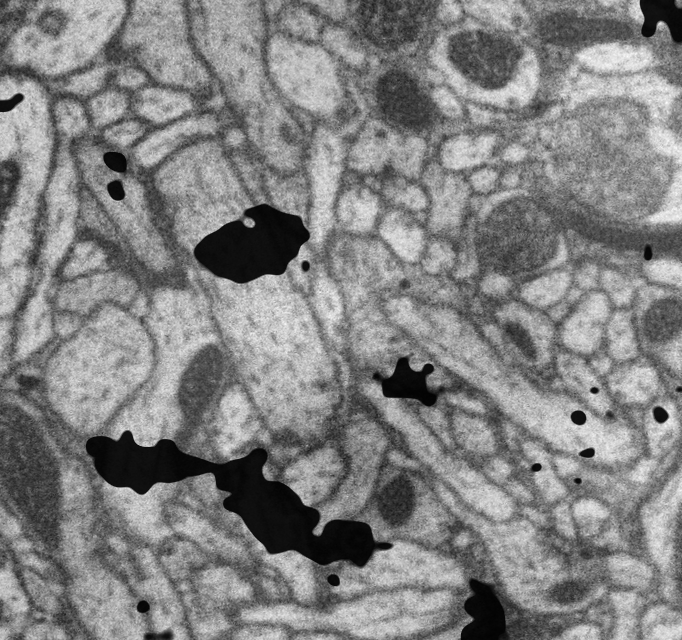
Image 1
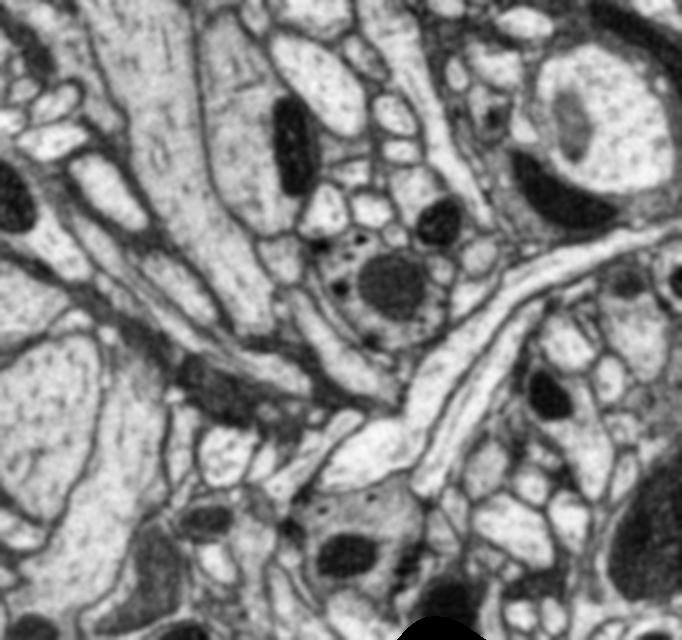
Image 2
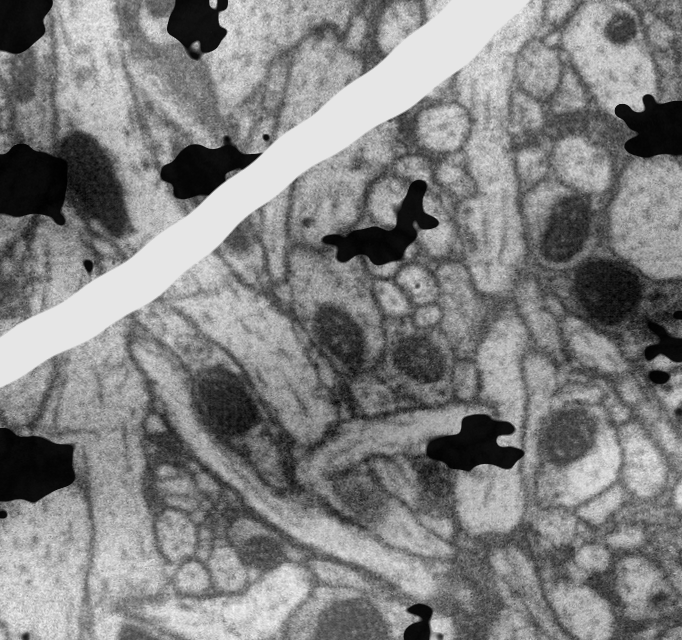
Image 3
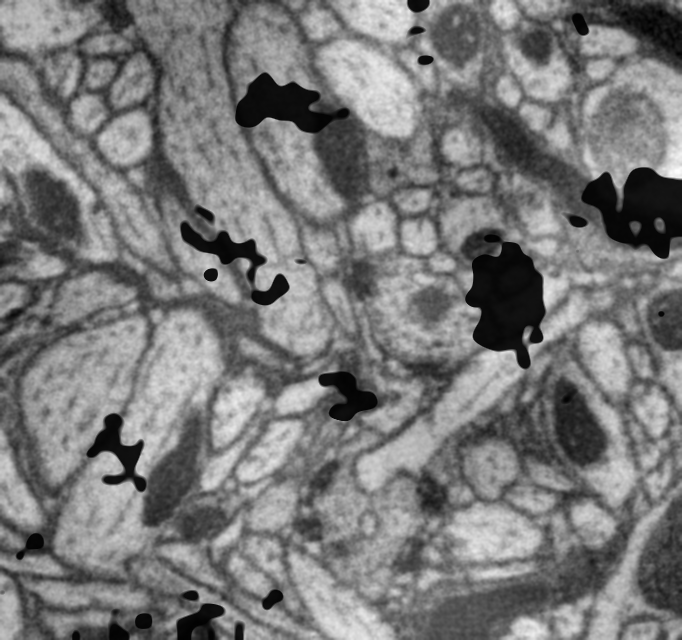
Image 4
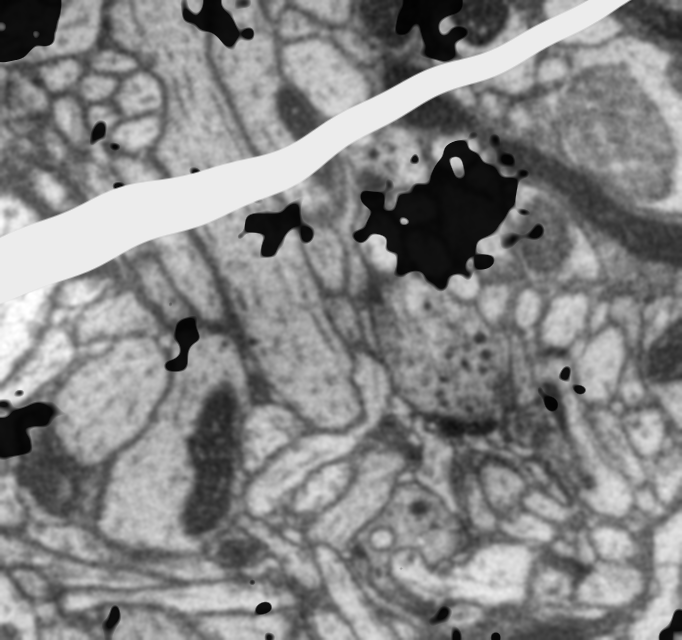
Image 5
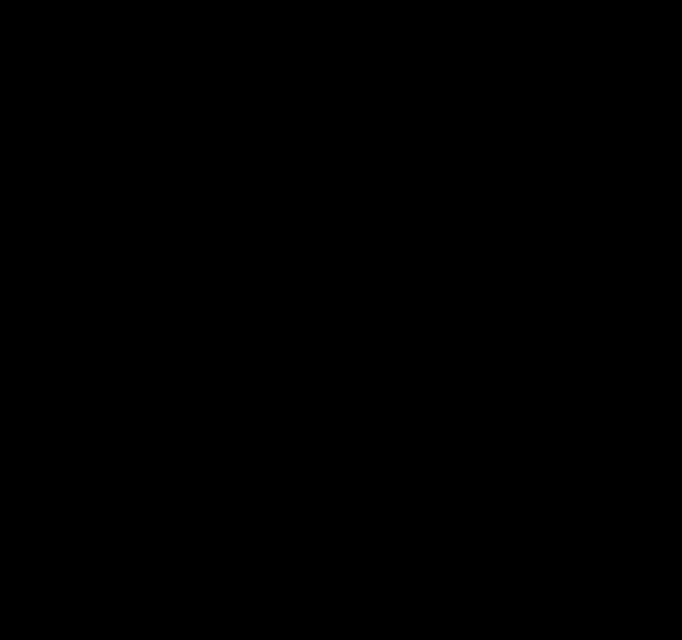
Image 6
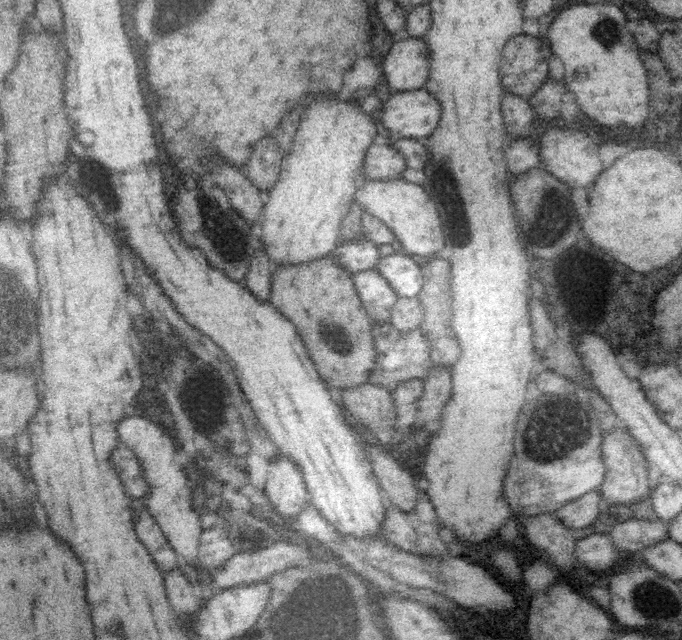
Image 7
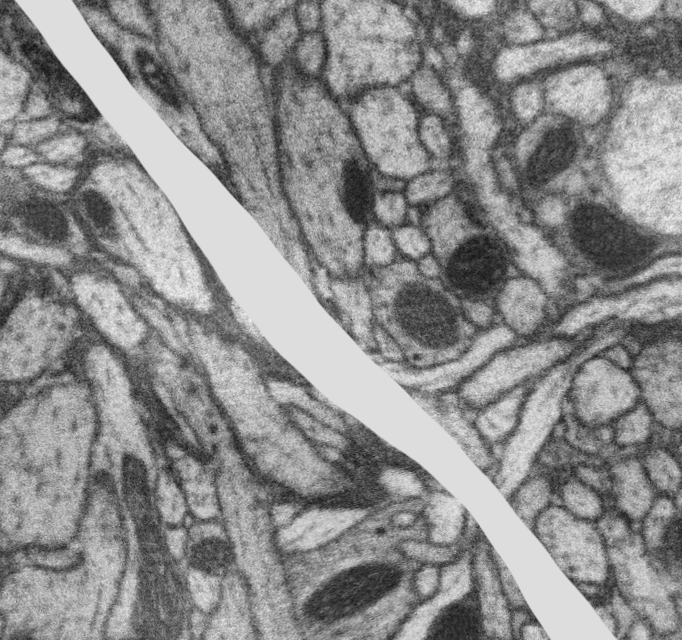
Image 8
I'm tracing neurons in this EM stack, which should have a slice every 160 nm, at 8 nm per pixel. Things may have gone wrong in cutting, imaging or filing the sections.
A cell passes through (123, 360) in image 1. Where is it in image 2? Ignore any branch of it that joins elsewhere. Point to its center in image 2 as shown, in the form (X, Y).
(44, 412)

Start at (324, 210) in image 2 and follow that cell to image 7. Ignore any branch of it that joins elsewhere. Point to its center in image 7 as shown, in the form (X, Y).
(379, 298)

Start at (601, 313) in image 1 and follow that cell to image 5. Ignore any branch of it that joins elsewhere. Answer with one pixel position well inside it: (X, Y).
(597, 373)

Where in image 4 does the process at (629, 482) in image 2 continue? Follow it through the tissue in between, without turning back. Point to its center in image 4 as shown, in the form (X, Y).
(659, 478)

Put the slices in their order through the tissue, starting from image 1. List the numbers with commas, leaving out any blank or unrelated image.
1, 5, 4, 2, 8, 3, 7

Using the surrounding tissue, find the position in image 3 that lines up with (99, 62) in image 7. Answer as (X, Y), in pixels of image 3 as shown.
(89, 48)

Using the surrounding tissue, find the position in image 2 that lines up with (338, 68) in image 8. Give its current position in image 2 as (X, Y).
(276, 54)

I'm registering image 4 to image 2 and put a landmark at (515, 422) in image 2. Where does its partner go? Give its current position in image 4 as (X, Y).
(534, 457)

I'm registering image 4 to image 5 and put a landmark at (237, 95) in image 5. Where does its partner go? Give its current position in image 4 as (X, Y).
(247, 63)

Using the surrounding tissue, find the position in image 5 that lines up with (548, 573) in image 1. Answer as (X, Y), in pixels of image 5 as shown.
(572, 579)

